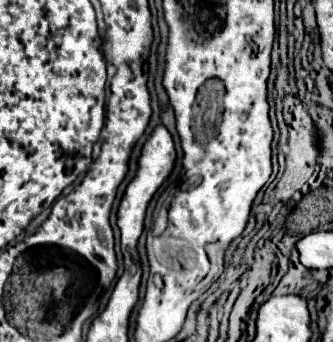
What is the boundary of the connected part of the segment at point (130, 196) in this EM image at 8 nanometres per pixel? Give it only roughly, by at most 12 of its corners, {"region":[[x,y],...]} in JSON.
{"region":[[159,124],[117,212],[121,252],[139,242],[147,206],[169,178],[177,150]]}

